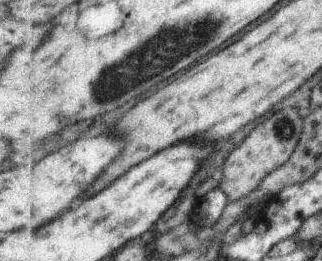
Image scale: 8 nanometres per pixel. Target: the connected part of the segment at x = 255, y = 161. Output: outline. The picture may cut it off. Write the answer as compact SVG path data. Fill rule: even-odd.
M284 109L284 111L276 113L274 117L270 117L266 123L262 123L260 127L256 127L246 137L244 143L234 149L232 157L227 159L222 167L221 188L228 194L229 202L234 203L234 201L248 197L262 185L262 181L270 173L280 169L282 165L286 165L292 159L292 155L296 153L302 133L304 133L304 119L298 113L298 109Z

